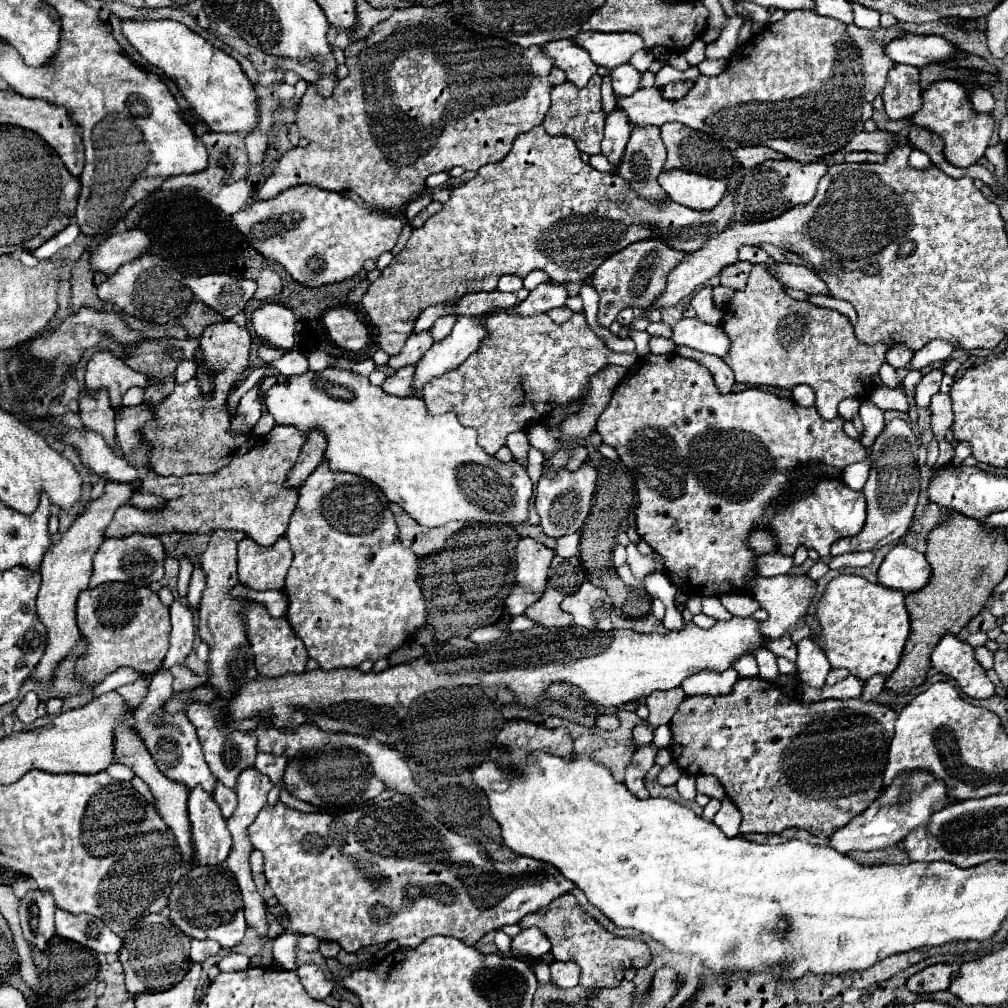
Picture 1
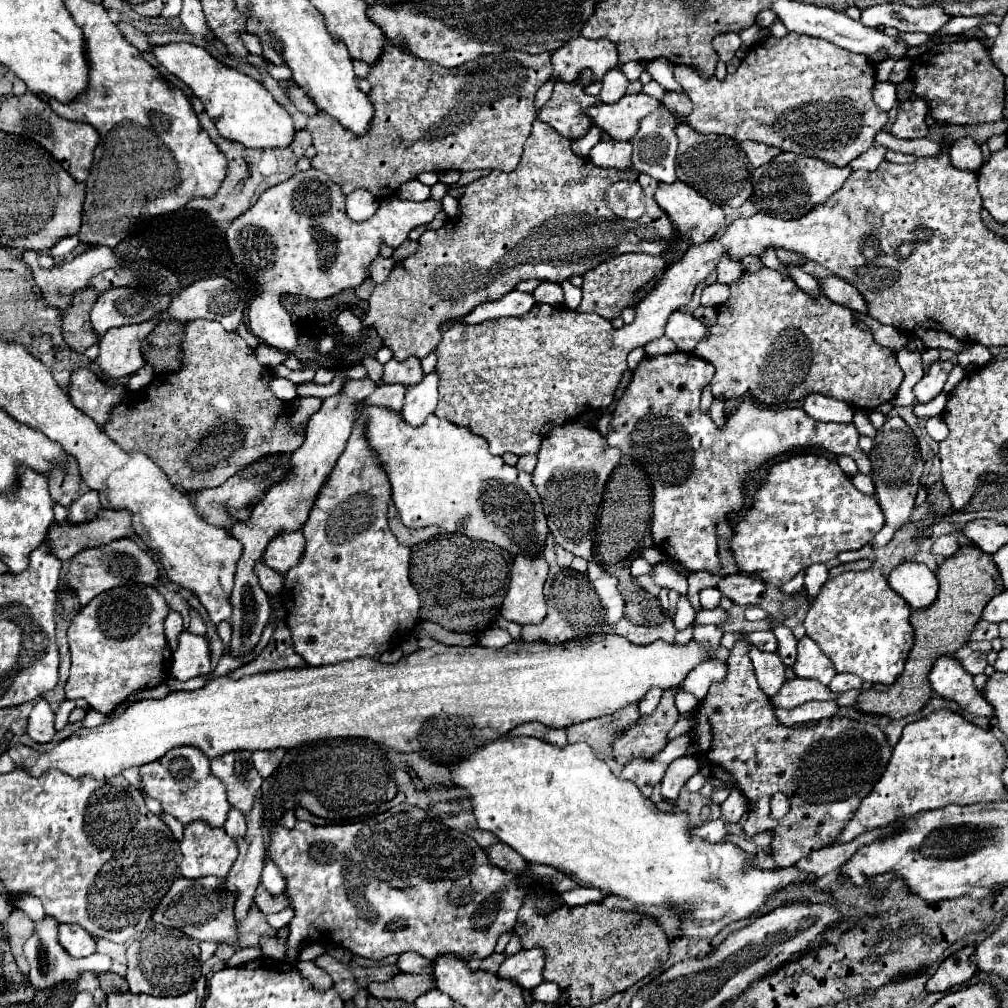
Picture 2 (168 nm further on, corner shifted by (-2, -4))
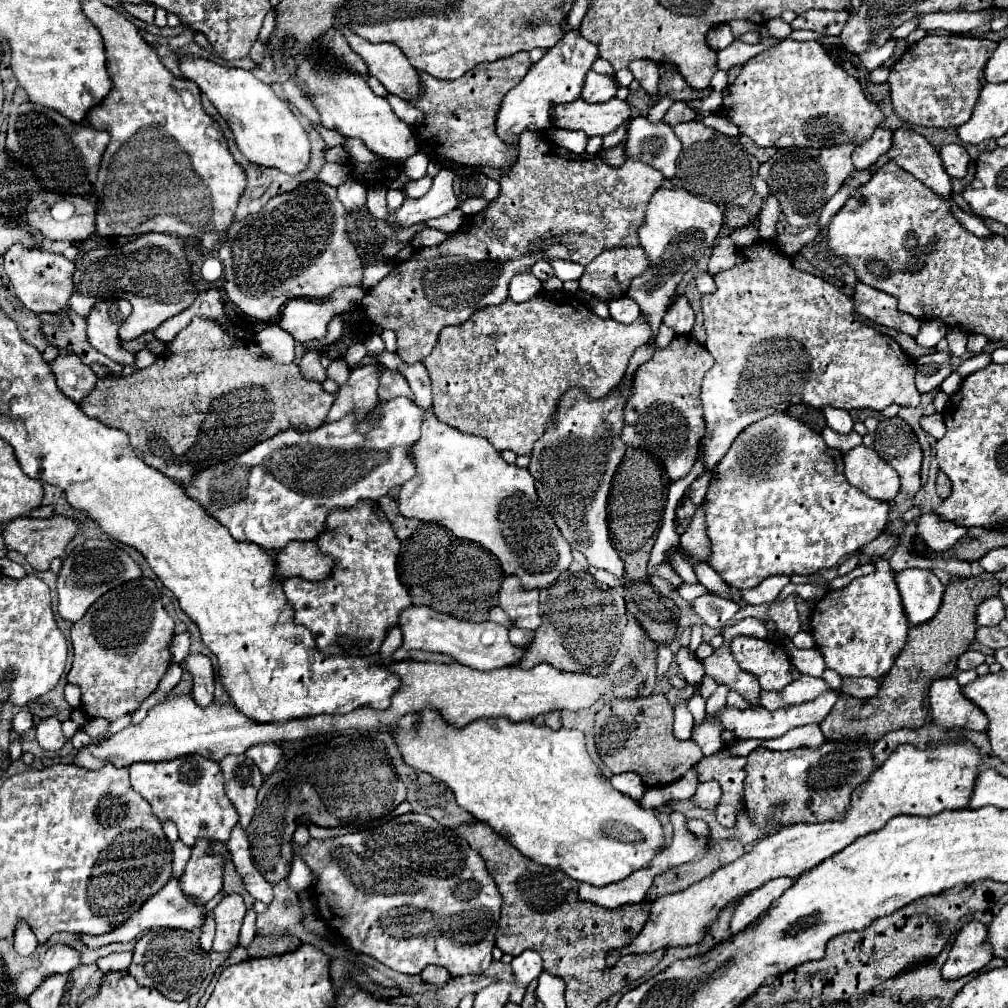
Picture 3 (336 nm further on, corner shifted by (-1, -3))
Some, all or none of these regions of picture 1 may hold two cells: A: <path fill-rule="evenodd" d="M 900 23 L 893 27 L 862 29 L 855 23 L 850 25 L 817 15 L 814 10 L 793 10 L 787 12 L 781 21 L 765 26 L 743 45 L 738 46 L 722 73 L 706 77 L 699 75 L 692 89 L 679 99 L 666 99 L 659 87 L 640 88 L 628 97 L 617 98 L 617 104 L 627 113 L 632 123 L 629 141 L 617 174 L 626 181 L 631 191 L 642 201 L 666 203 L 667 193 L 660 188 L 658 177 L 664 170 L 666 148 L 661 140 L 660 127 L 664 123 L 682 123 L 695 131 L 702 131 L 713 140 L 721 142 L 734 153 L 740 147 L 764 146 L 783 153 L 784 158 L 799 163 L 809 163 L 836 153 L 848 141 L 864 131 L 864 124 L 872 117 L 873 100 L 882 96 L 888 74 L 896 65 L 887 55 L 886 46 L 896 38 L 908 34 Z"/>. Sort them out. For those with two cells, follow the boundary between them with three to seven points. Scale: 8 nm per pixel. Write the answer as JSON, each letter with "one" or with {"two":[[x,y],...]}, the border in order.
{"A":{"two":[[632,125],[653,124],[659,128]]}}

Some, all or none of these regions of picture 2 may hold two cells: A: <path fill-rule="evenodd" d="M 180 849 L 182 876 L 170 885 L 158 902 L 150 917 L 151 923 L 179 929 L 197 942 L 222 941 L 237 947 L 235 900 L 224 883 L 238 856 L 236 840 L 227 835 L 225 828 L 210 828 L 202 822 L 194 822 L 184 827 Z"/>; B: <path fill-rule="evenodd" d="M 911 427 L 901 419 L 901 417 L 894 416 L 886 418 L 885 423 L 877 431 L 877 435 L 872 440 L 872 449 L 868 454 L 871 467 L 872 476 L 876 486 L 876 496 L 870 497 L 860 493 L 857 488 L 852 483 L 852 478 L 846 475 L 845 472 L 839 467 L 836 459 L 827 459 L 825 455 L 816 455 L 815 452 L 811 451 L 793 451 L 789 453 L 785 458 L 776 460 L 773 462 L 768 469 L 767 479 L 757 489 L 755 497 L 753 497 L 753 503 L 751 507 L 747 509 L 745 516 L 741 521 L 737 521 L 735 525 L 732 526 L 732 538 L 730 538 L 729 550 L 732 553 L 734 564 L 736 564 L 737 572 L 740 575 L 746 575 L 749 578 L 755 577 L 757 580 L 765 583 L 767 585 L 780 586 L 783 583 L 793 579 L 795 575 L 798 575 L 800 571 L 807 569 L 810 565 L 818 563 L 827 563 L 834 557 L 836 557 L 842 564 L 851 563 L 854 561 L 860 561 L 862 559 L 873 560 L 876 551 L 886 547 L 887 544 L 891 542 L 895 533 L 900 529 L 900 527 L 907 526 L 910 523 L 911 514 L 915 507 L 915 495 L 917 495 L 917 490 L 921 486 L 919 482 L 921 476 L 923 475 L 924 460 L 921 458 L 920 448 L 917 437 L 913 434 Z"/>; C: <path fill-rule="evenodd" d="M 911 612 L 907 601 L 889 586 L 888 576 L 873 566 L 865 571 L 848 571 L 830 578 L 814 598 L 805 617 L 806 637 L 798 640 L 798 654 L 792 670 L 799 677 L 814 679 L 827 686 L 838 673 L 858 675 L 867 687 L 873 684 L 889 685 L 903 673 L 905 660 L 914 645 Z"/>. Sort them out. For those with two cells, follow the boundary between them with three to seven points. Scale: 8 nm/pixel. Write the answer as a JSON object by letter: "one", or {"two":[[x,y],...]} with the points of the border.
{"A":{"two":[[182,876],[187,879],[198,879],[202,876],[213,875],[223,880]]},"B":{"two":[[876,496],[876,501],[884,514],[884,525],[861,548],[843,551],[836,557]]},"C":{"two":[[806,636],[830,660],[837,673]]}}

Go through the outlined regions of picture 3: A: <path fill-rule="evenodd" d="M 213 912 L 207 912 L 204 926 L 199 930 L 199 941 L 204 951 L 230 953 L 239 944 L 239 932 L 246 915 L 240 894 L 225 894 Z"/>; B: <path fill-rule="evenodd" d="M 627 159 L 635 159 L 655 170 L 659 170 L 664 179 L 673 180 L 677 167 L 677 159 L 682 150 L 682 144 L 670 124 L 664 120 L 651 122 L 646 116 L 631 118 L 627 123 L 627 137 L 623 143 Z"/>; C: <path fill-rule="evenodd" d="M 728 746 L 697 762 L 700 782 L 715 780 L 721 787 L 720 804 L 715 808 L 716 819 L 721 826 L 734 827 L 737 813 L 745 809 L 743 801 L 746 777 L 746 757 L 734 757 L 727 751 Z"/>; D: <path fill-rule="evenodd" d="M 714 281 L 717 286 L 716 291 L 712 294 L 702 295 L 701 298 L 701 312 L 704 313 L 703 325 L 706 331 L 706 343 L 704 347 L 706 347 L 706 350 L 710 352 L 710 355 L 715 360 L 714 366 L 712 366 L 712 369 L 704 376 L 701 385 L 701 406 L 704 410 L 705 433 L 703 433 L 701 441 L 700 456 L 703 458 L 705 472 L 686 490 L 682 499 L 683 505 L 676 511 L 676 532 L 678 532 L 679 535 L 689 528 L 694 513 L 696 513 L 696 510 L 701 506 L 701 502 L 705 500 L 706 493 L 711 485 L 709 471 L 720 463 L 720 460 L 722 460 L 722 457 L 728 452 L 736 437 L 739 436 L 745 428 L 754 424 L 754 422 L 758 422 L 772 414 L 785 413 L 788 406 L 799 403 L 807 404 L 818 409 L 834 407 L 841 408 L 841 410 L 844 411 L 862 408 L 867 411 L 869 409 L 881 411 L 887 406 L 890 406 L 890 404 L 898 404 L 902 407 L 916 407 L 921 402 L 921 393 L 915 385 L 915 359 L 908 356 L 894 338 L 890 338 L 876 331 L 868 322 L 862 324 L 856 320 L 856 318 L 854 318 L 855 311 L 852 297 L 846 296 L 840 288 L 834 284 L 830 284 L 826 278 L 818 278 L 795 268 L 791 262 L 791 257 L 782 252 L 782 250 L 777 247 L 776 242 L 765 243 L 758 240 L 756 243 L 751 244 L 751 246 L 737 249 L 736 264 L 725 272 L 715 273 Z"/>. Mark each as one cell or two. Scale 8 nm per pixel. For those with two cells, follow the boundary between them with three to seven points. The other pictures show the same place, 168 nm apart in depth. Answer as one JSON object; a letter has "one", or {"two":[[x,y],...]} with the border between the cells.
{"A":{"two":[[213,912],[215,932],[211,946],[212,949]]},"B":"one","C":"one","D":"one"}

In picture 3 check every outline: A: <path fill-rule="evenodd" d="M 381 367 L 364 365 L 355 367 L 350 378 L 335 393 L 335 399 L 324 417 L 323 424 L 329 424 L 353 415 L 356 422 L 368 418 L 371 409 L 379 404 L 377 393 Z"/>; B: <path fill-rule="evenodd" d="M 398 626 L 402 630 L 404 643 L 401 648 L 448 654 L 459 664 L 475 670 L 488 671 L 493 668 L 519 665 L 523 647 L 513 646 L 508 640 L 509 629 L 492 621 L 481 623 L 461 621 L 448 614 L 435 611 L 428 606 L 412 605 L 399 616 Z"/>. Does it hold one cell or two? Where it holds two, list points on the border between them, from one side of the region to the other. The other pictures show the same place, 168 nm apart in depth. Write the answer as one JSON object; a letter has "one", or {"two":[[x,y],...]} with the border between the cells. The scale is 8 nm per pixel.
{"A":"one","B":"one"}

